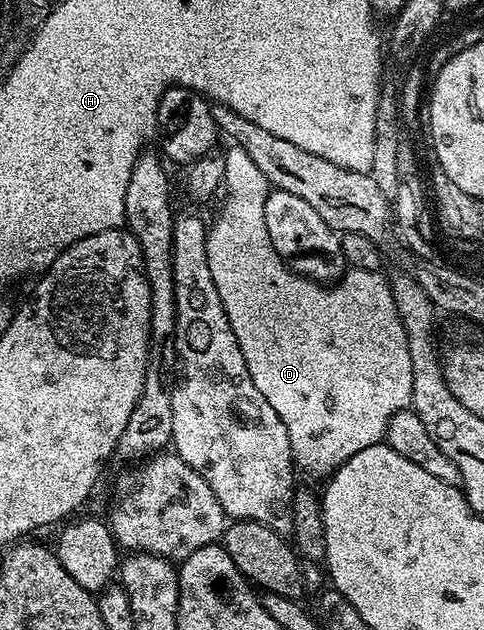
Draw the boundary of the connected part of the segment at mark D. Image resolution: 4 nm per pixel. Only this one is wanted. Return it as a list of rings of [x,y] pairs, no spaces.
[[[232,145],[229,146],[229,151],[223,152],[224,160],[226,161],[226,173],[228,178],[225,179],[223,190],[228,191],[228,200],[224,203],[224,208],[220,211],[220,216],[207,228],[208,240],[206,241],[206,257],[210,265],[210,277],[214,277],[214,285],[218,289],[218,297],[222,297],[222,305],[226,309],[226,317],[230,321],[230,329],[234,333],[234,337],[238,337],[238,345],[242,349],[242,357],[246,357],[246,369],[250,369],[250,377],[254,381],[254,389],[258,389],[258,393],[262,393],[262,397],[266,397],[266,401],[270,401],[274,413],[278,413],[278,417],[282,417],[282,425],[286,425],[286,437],[290,437],[290,449],[292,450],[292,458],[295,466],[300,467],[304,471],[309,471],[312,475],[324,475],[323,477],[331,476],[332,472],[338,468],[350,457],[354,457],[354,453],[362,453],[362,449],[370,449],[375,443],[381,442],[385,438],[388,431],[388,419],[399,411],[407,411],[411,408],[411,389],[413,388],[413,374],[411,373],[410,350],[407,344],[406,329],[403,328],[402,317],[399,316],[398,308],[394,301],[394,293],[392,292],[391,282],[387,278],[383,279],[383,274],[380,271],[358,271],[355,269],[345,270],[342,278],[339,281],[333,282],[331,285],[325,285],[323,282],[308,279],[304,275],[297,275],[291,267],[285,263],[283,257],[274,249],[274,245],[270,241],[270,233],[266,229],[266,213],[264,206],[268,200],[270,185],[266,181],[266,177],[262,177],[262,173],[258,169],[258,165],[254,165],[254,160],[246,153],[246,149]]]

